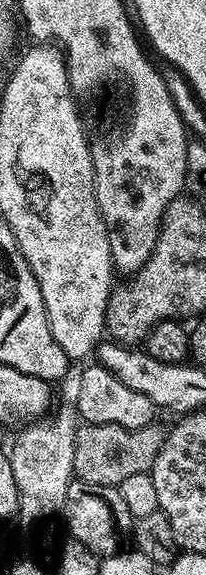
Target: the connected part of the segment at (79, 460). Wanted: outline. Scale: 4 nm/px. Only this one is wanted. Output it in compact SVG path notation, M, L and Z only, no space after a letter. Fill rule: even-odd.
M81 423L76 429L76 466L74 476L81 485L90 480L90 464L98 468L99 488L115 488L126 478L143 472L151 473L154 458L160 453L160 447L164 445L165 429L149 426L146 428L123 428L113 424L85 424ZM87 436L102 436L102 441L95 443L88 440Z

